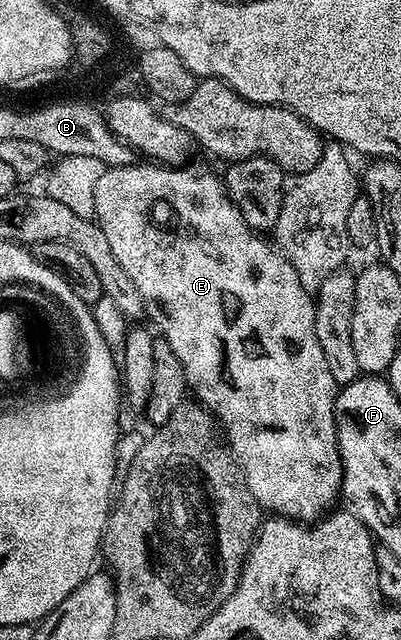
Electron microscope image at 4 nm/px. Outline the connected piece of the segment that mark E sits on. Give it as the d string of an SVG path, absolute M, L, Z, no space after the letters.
M137 161L127 167L109 167L99 178L94 191L95 220L106 233L107 243L123 273L134 282L148 317L150 315L161 326L160 334L169 342L171 349L175 349L175 357L179 357L179 365L183 365L188 390L192 394L194 391L198 395L194 396L214 412L219 420L233 457L245 477L245 484L257 504L277 517L294 521L316 521L334 506L332 503L341 495L341 454L333 412L339 384L331 377L327 360L323 357L323 349L319 345L319 337L315 337L314 296L305 288L303 281L299 281L299 273L295 273L288 257L264 234L247 225L243 213L239 213L233 199L225 192L222 176L218 172L216 175L211 168L204 167L201 163L193 163L194 161L184 165L162 165L157 161L141 162L145 163Z

